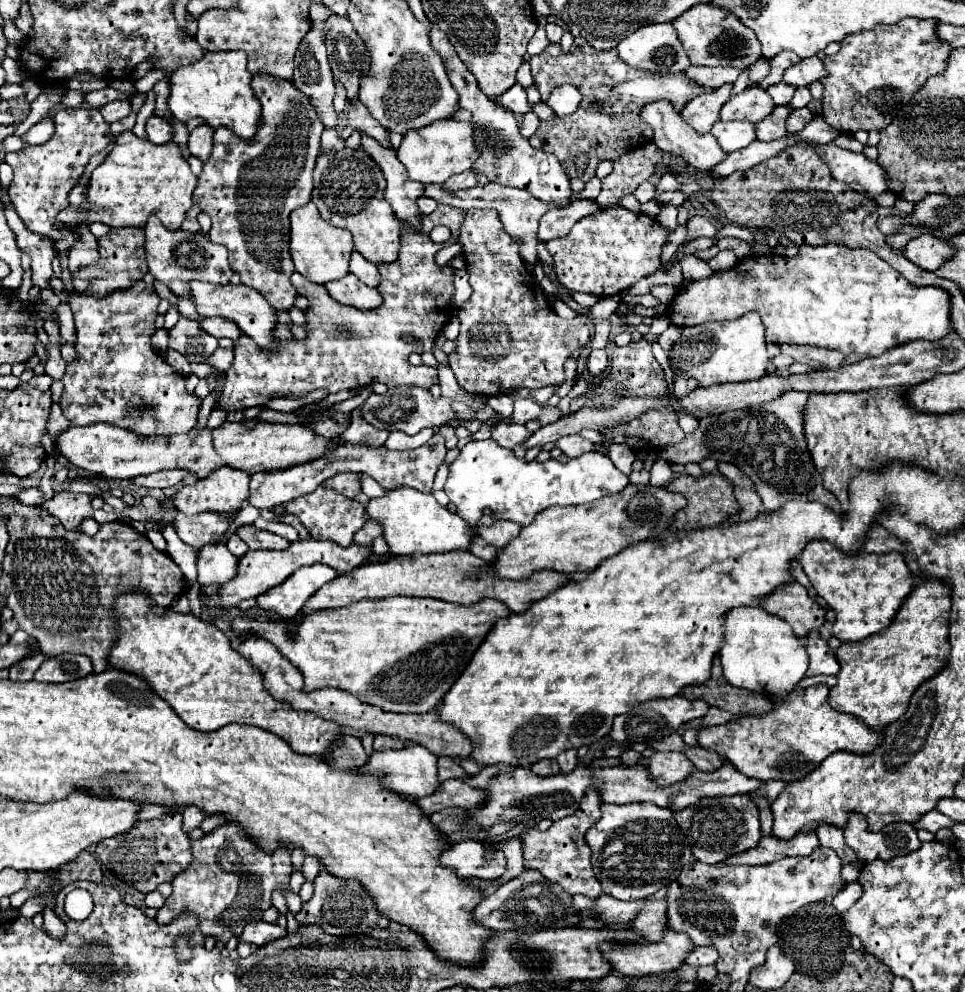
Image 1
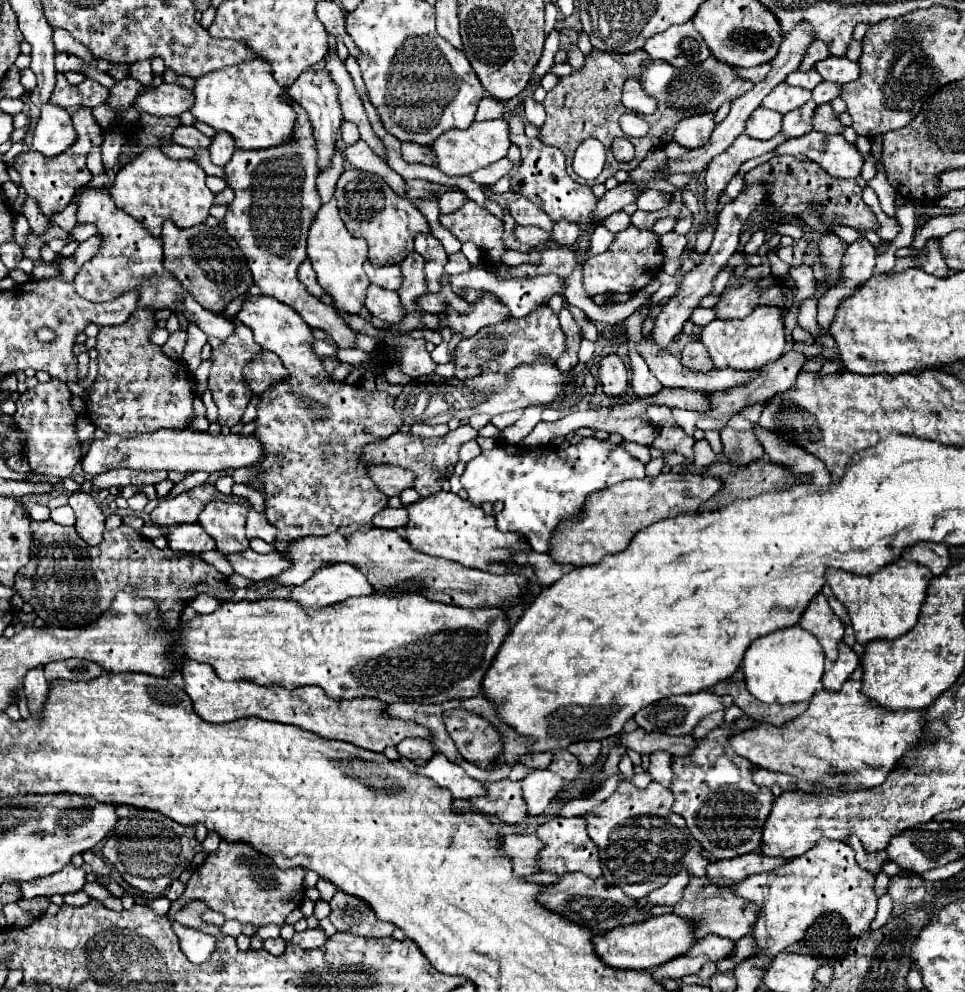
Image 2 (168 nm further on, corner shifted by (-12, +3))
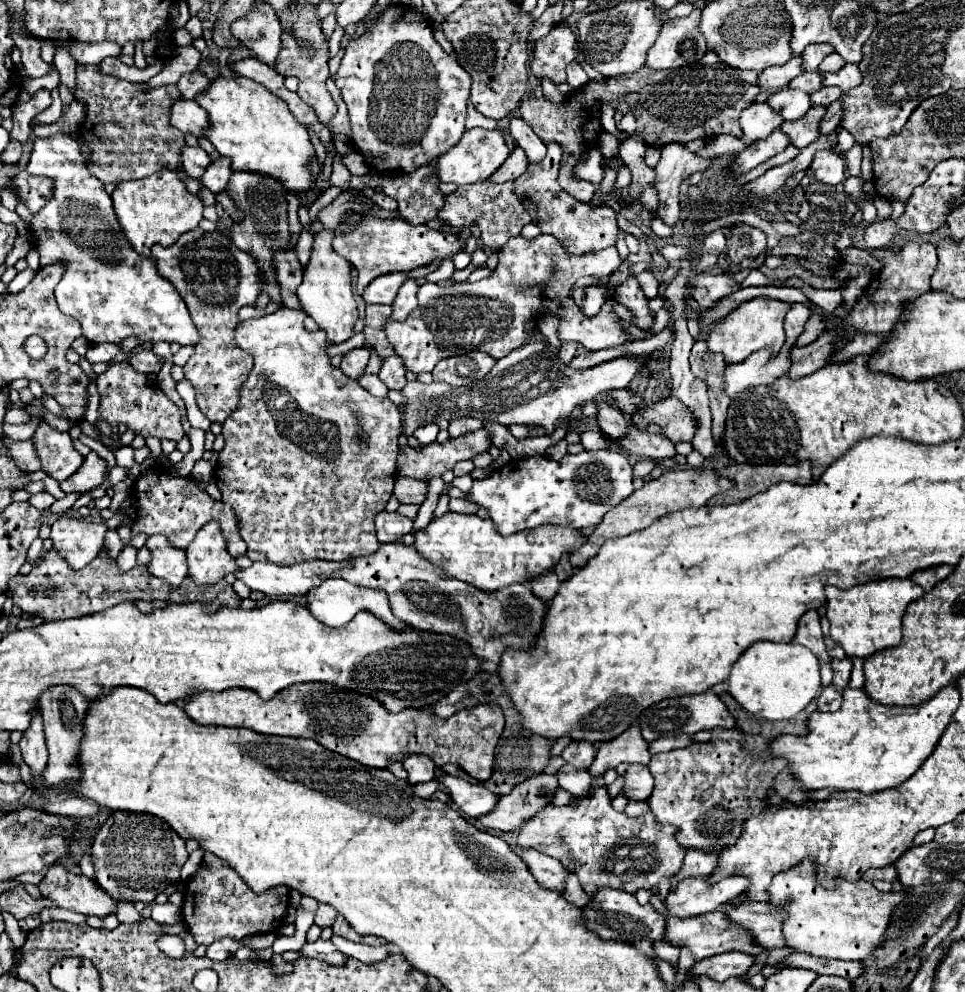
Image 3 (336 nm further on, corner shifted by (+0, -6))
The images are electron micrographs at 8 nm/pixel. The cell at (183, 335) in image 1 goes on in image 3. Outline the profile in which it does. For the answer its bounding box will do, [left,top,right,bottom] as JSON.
[127,350,161,374]

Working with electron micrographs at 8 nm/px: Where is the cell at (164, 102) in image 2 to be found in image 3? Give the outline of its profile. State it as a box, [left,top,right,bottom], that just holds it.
[171,100,209,138]

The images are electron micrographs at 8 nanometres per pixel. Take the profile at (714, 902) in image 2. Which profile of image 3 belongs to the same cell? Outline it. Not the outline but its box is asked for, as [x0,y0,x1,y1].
[721,900,787,948]

